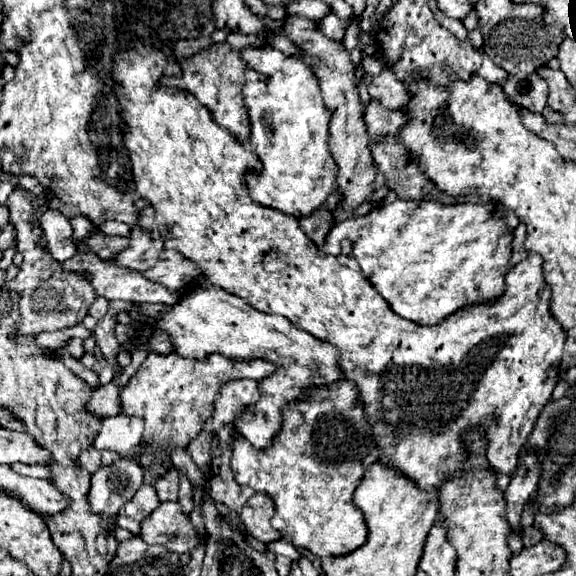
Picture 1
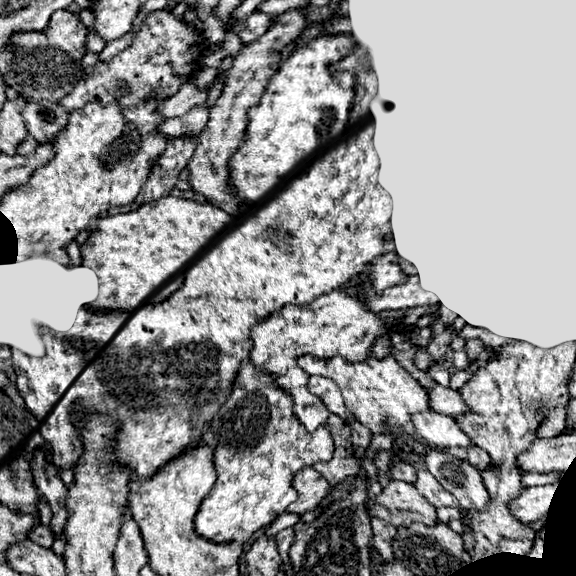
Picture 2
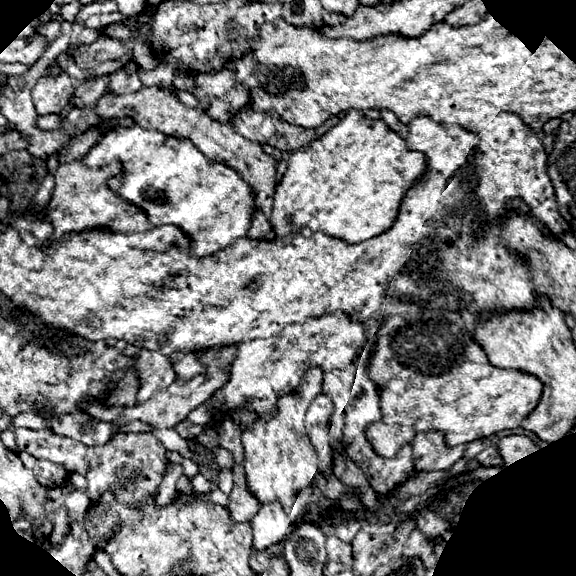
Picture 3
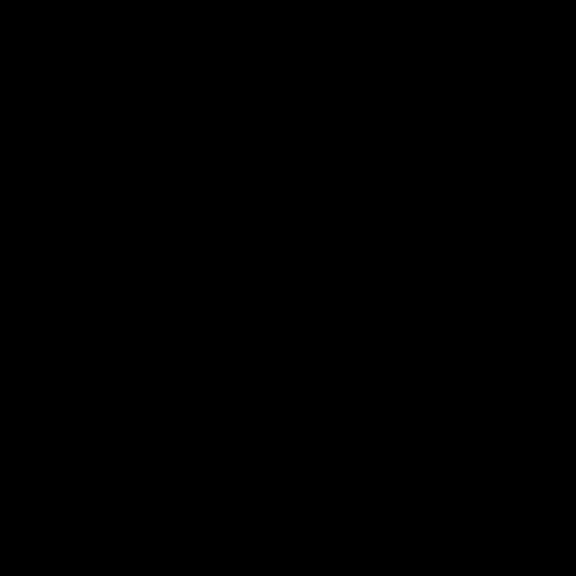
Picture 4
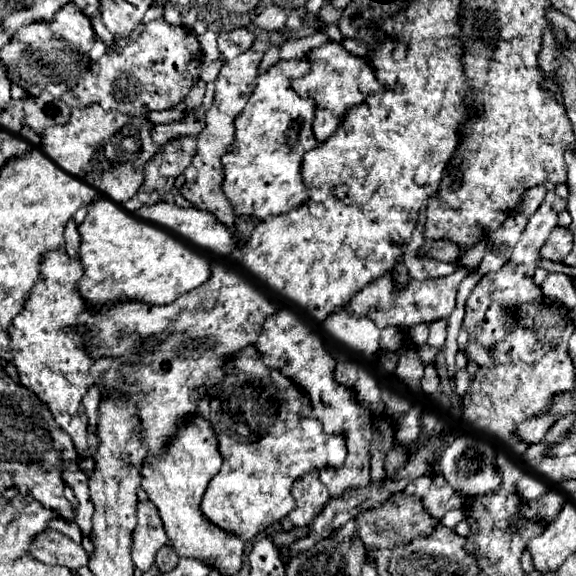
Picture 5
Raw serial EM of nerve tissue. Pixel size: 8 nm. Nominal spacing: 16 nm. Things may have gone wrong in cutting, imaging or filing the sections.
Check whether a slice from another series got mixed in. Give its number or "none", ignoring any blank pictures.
none

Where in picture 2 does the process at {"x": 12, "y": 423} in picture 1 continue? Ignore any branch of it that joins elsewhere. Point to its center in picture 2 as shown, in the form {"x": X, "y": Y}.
{"x": 554, "y": 422}

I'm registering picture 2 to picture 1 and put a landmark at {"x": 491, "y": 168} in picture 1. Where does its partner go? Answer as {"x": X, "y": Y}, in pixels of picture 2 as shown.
{"x": 95, "y": 189}

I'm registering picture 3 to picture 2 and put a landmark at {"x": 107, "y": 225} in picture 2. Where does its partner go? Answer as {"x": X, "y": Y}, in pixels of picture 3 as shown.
{"x": 348, "y": 125}

